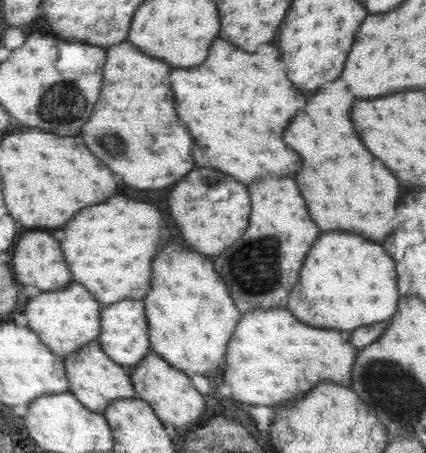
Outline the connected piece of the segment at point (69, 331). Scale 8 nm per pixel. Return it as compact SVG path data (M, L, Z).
M78 283L58 291L42 291L38 297L28 301L24 312L29 319L29 328L38 332L49 346L49 350L65 358L77 353L82 346L98 340L101 335L101 311L103 306L89 289Z

